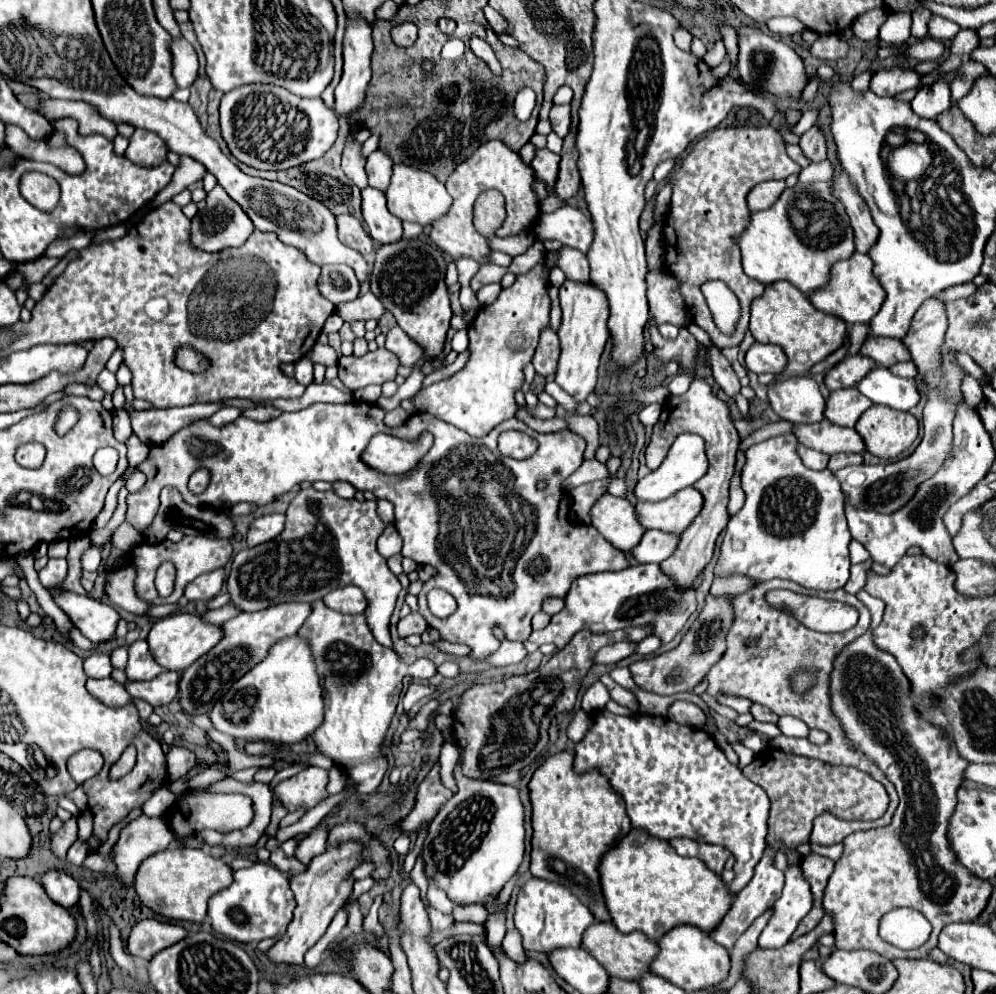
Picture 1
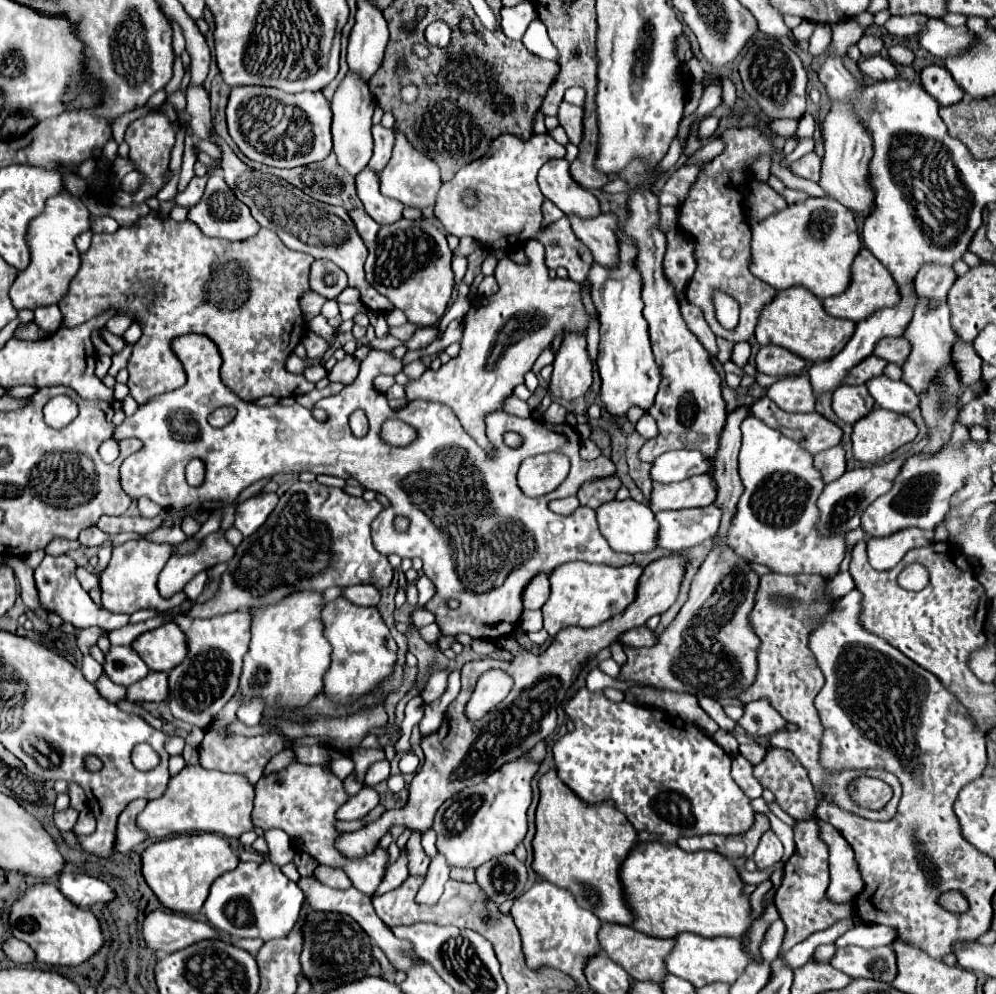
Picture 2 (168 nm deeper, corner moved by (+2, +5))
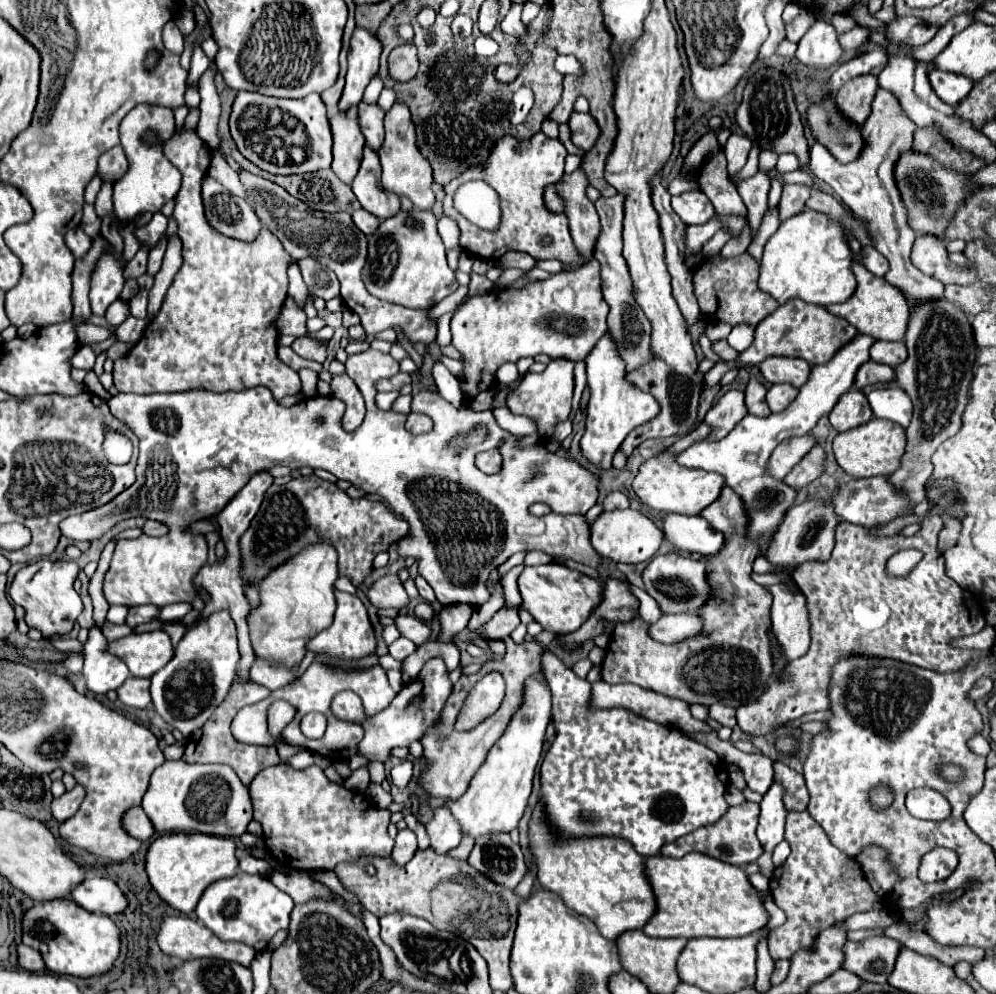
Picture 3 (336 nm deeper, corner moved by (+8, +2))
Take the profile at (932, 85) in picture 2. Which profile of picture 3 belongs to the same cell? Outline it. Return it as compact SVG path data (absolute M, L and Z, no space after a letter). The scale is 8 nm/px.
M933 70L929 74L929 82L931 82L935 94L951 106L959 104L969 94L969 90L973 88L973 82L969 78L959 76L959 74L951 74L951 72L947 74L941 70Z

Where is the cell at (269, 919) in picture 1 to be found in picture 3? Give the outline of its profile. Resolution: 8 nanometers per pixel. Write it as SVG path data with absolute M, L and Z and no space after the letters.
M239 870L235 876L207 886L195 908L195 914L217 938L225 942L243 942L261 952L279 930L289 928L293 906L295 902L291 902L291 896L283 894L267 876Z

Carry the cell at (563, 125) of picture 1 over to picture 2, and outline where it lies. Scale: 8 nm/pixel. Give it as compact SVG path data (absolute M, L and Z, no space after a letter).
M561 103L559 107L559 123L565 127L573 145L579 145L583 139L583 107Z

